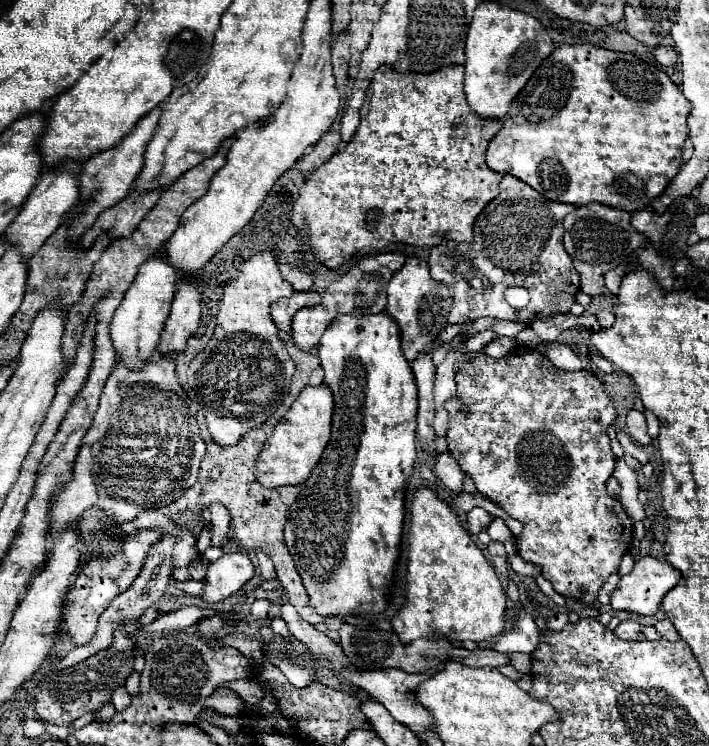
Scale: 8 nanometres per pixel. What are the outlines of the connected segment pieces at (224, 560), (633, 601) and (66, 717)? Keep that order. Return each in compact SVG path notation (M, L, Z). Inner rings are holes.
M224 554L208 566L202 598L210 604L224 600L244 588L244 584L254 576L254 572L256 568L248 554Z
M644 556L636 560L630 574L620 578L618 588L610 594L610 606L612 610L626 610L626 612L642 614L642 616L652 616L658 610L666 592L670 592L678 584L678 580L680 580L680 572L672 568L668 562L662 562L652 556Z
M120 626L114 634L112 646L108 646L100 654L94 654L94 656L82 660L80 664L74 664L62 672L58 672L54 678L44 680L38 686L36 712L38 712L40 720L48 722L48 724L56 724L56 726L66 726L88 712L98 712L104 704L108 704L112 700L112 692L118 686L126 684L126 678L134 672L134 658L136 658L134 640L130 638L128 630L124 626Z

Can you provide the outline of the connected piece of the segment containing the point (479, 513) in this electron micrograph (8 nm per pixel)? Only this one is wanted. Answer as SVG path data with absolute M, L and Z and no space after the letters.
M472 508L468 512L468 530L470 530L470 534L480 534L482 530L486 530L490 526L492 520L494 520L494 516L490 512L486 512L484 508Z

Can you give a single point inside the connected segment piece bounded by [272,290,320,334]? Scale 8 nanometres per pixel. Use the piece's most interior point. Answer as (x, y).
(282, 310)

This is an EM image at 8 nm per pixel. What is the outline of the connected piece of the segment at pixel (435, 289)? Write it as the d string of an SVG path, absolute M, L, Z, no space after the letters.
M408 258L404 266L396 270L396 274L392 274L388 282L386 312L400 326L402 350L410 362L432 344L432 340L442 328L446 328L450 308L452 308L452 288L448 288L444 282L436 282L430 276L428 262L420 258Z

